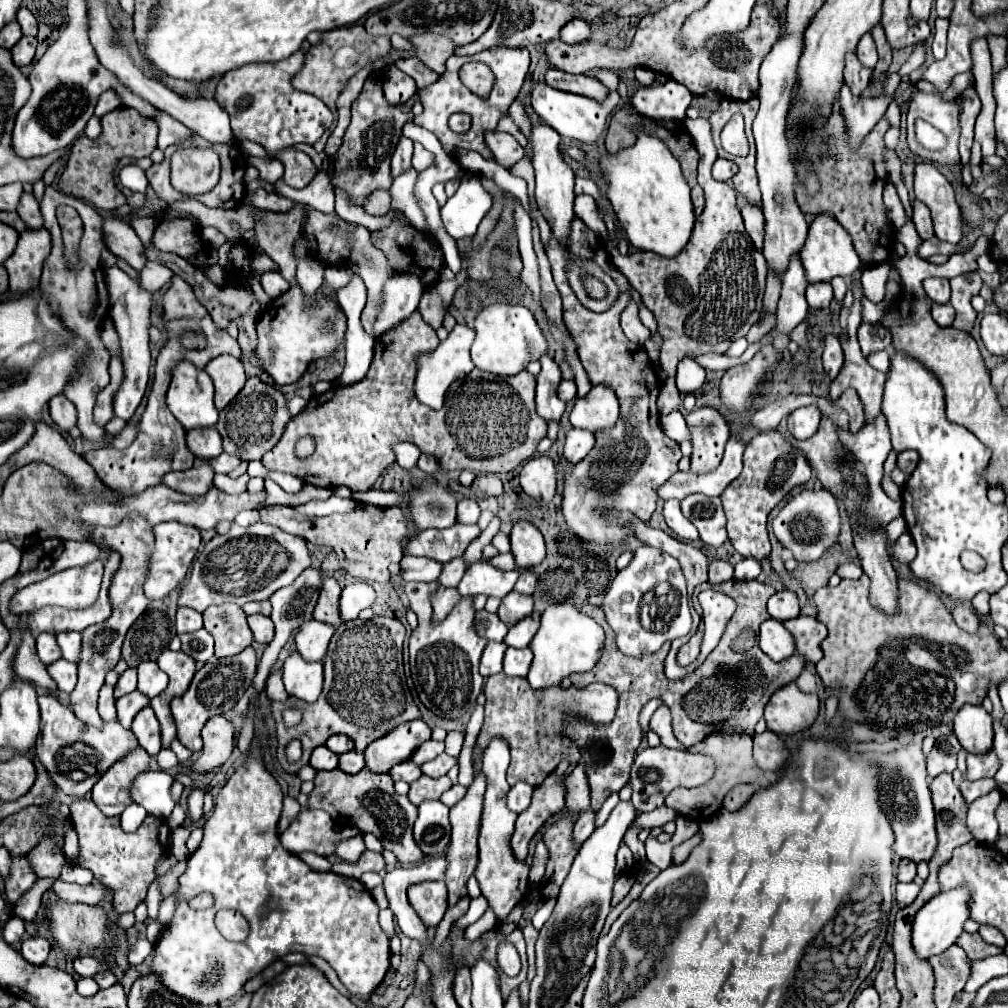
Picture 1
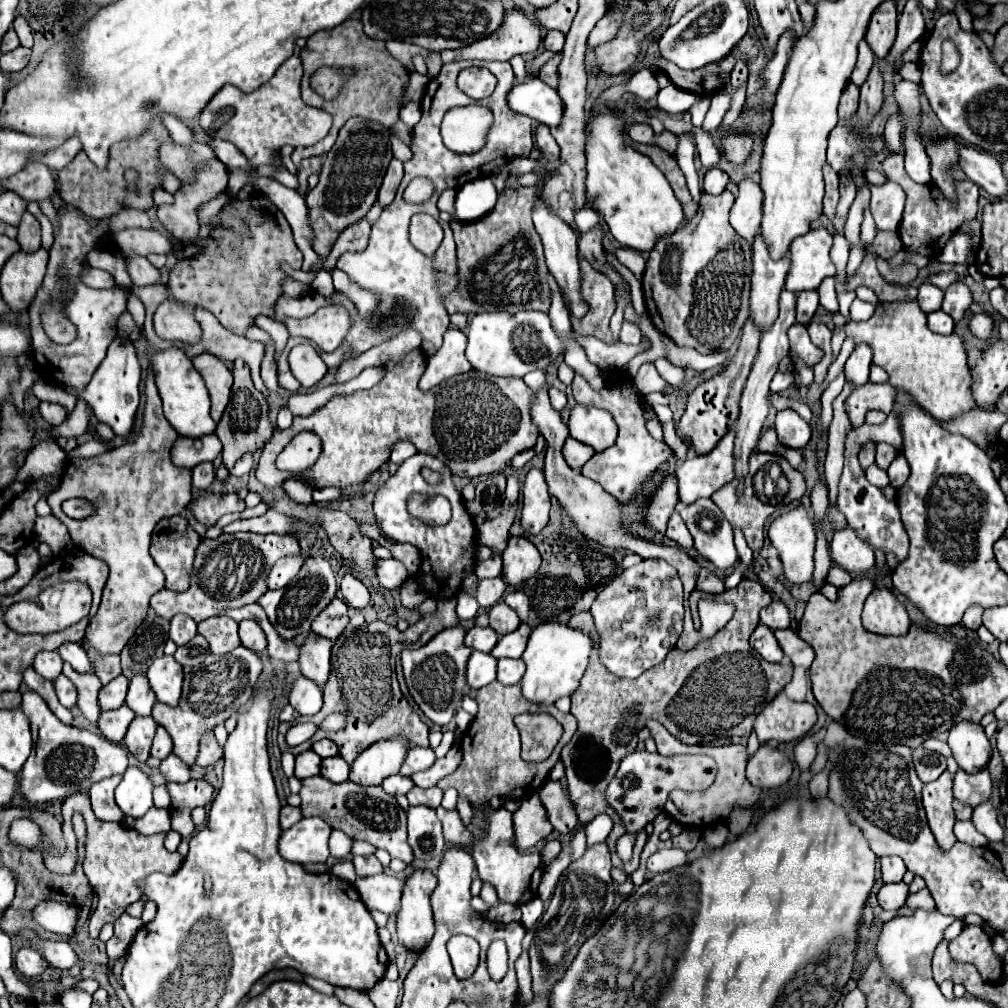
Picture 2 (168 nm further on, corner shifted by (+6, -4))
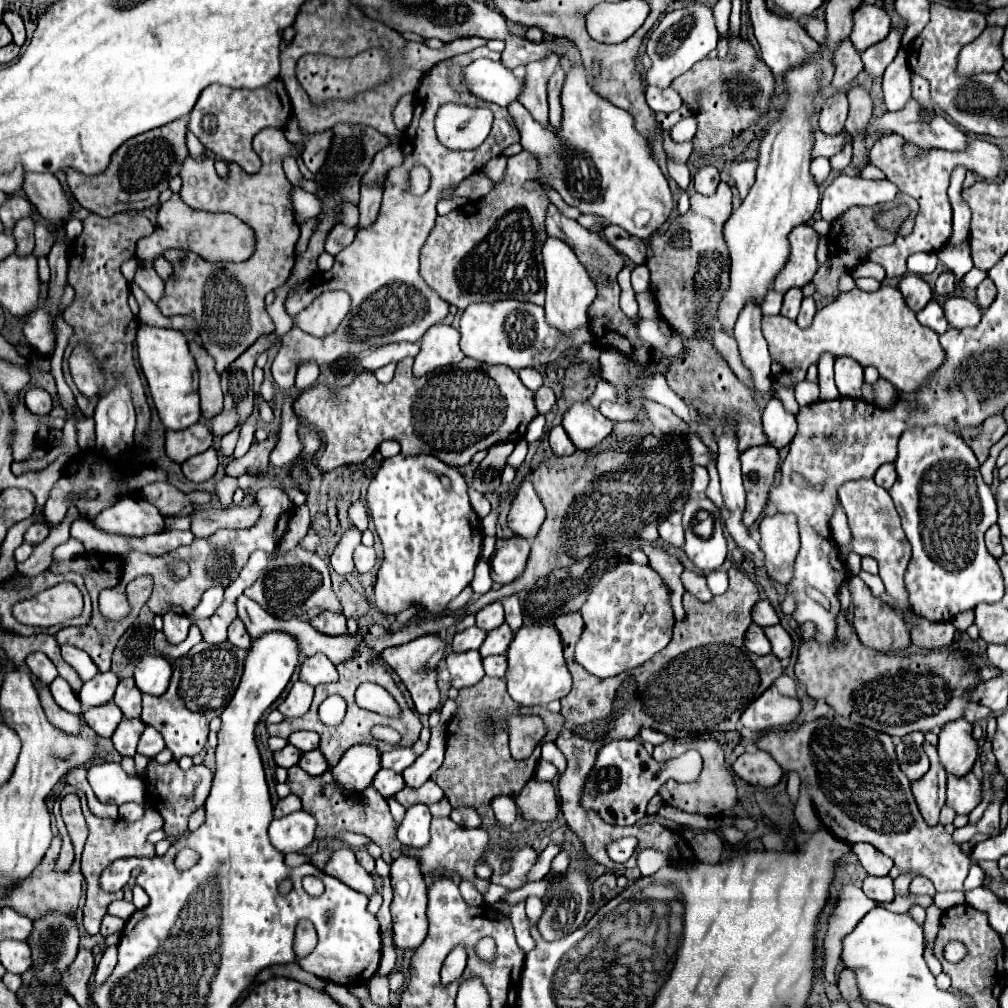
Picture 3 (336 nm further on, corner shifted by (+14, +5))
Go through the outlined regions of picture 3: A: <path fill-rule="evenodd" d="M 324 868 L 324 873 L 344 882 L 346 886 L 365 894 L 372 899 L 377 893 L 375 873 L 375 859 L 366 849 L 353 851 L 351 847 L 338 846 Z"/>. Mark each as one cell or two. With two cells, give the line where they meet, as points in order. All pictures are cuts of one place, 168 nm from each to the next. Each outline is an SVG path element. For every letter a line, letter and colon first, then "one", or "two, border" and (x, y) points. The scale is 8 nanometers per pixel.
A: two, border (355, 851), (355, 859), (373, 874)

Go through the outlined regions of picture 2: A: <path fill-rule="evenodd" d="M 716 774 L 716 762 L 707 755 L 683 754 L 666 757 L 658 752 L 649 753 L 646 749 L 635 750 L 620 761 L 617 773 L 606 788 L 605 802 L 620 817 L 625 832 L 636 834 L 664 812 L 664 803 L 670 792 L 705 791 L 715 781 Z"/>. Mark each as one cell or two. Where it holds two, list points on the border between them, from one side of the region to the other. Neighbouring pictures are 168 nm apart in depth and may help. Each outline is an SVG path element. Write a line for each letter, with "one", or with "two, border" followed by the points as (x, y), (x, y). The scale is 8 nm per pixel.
A: one

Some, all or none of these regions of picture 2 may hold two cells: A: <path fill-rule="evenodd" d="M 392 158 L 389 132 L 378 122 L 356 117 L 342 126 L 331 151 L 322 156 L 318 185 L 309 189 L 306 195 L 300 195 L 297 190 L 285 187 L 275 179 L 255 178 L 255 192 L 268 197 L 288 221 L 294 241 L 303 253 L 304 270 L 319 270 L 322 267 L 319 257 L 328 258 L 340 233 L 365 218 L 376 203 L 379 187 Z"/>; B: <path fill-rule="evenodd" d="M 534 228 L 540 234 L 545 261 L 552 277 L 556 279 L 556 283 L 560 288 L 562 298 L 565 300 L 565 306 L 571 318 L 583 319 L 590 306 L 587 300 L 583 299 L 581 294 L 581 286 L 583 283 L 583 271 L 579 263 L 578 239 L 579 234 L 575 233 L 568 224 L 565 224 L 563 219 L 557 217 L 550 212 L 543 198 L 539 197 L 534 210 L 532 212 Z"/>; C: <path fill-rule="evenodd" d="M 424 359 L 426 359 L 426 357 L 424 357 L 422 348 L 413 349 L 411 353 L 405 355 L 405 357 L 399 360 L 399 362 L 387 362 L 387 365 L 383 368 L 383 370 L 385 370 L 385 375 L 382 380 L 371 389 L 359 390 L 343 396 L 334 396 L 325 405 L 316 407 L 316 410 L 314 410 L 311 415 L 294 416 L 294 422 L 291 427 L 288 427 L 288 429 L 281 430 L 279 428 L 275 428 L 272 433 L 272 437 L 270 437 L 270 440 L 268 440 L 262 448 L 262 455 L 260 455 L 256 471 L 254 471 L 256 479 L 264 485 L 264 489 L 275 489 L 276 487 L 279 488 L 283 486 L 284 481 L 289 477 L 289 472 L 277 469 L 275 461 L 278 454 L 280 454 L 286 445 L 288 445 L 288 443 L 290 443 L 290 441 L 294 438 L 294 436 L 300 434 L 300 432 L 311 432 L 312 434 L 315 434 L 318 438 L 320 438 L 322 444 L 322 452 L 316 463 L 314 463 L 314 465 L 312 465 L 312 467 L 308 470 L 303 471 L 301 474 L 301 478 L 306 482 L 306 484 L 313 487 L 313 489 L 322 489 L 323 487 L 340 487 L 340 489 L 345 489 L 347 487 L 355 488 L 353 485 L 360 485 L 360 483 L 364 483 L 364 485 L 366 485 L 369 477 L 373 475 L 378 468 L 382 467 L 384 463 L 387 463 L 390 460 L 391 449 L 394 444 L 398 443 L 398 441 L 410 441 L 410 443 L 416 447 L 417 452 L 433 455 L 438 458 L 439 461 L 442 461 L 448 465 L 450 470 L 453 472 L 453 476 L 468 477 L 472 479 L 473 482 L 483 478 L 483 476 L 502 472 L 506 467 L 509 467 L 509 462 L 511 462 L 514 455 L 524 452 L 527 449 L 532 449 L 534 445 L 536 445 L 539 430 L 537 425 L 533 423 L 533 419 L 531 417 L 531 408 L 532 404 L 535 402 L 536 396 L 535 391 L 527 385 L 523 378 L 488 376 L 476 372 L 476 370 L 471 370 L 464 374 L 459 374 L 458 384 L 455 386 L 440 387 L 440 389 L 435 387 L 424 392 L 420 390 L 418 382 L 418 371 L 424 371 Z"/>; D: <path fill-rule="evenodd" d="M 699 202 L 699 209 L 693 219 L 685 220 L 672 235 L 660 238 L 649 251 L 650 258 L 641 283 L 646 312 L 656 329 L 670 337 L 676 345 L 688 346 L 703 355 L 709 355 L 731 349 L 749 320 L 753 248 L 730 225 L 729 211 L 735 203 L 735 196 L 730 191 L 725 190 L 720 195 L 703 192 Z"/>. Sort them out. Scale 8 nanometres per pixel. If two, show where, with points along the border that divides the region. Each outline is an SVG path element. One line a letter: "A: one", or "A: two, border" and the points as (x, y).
A: two, border (306, 195), (305, 201), (308, 217), (314, 233), (311, 246), (319, 256)
B: one
C: one
D: one

